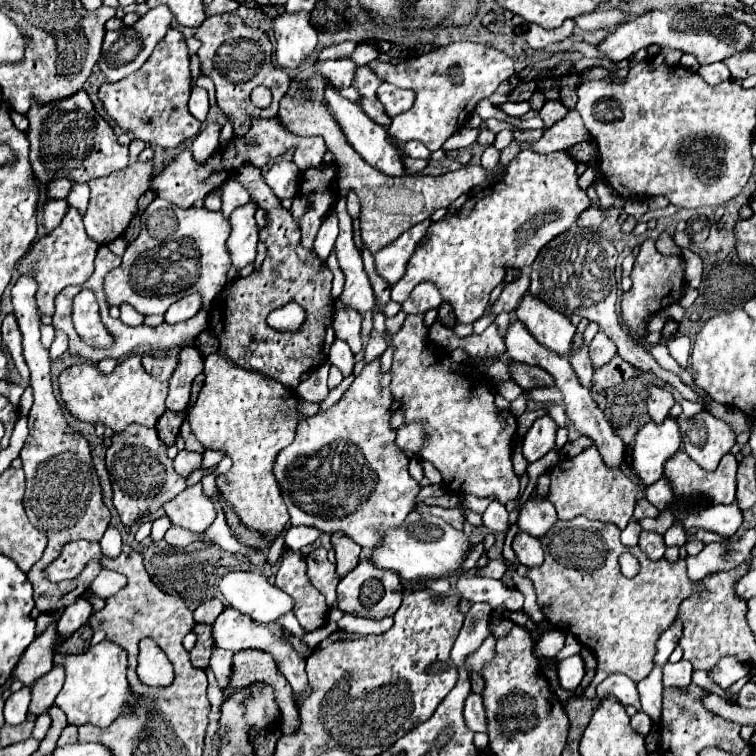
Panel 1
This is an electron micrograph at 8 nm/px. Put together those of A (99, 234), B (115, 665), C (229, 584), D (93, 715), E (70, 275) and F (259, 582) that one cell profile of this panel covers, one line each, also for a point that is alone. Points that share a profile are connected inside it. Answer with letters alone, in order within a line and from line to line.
A
B D
C F
E

